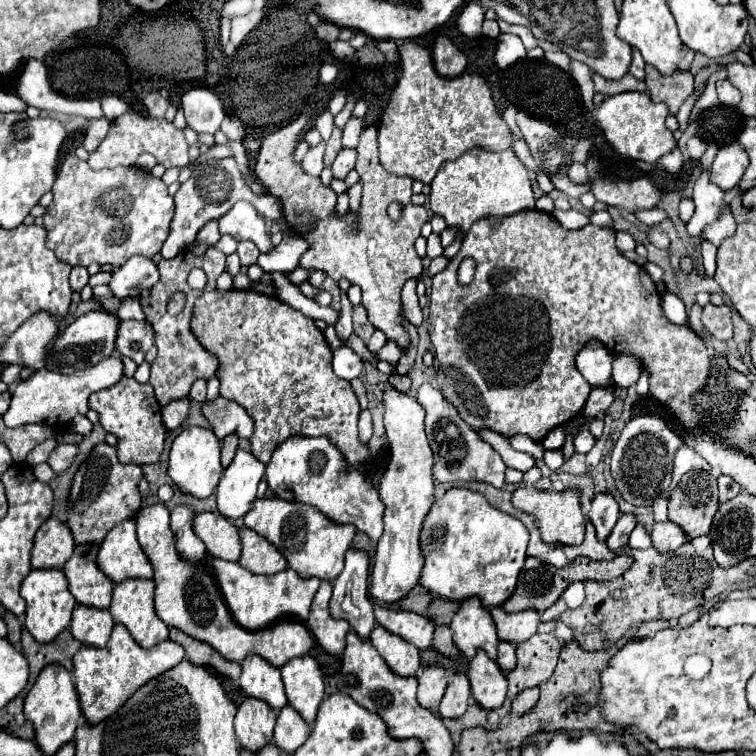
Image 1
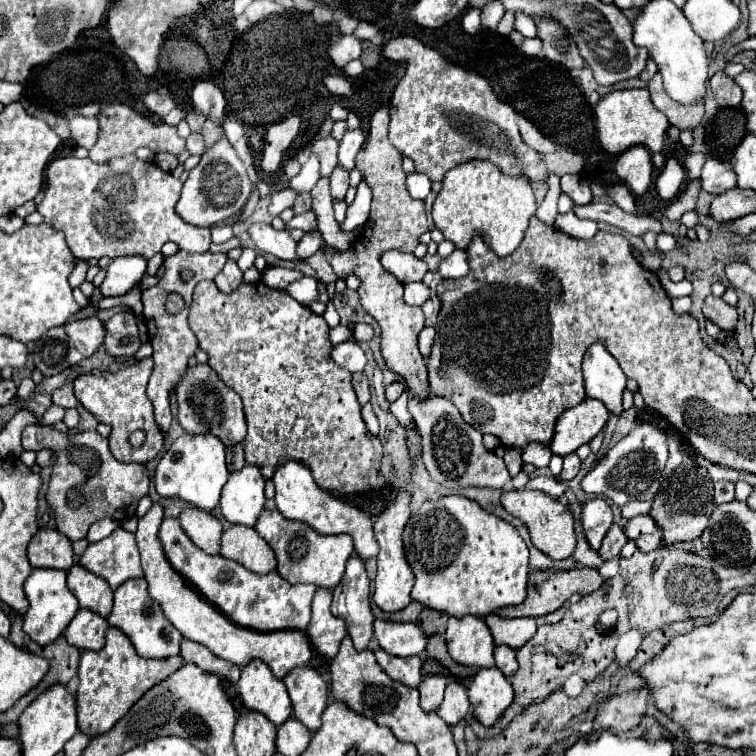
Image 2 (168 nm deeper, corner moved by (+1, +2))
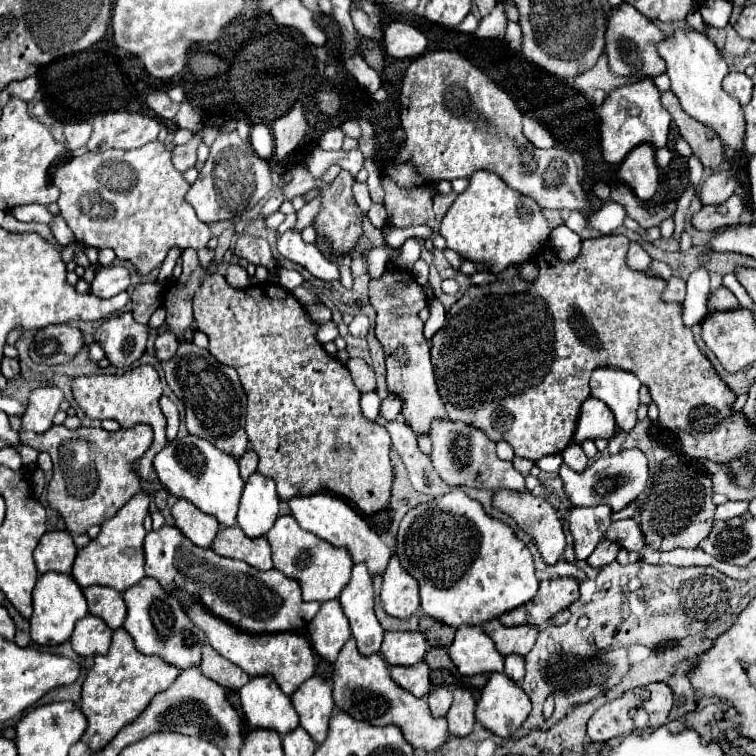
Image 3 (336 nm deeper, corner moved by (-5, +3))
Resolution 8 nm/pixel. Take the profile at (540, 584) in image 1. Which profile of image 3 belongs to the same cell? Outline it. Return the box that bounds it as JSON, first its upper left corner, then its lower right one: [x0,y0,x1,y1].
[499,578,579,626]

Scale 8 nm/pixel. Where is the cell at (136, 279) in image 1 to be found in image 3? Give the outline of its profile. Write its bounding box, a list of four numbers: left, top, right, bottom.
[91,264,131,298]

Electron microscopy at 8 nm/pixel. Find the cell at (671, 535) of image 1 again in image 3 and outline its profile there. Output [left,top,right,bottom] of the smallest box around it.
[605,518,645,554]

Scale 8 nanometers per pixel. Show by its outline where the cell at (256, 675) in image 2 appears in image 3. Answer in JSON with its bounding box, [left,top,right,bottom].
[241,676,299,736]

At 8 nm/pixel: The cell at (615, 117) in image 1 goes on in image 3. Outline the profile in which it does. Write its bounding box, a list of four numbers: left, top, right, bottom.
[597,78,671,164]

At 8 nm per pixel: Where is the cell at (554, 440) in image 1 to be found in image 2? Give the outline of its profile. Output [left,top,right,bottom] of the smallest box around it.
[549,399,609,455]

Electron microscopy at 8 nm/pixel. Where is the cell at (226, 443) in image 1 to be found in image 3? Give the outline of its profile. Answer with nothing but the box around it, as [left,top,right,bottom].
[239,450,257,480]

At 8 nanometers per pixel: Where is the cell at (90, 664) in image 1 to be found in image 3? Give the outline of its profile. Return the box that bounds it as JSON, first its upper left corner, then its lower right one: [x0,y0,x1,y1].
[81,630,179,752]

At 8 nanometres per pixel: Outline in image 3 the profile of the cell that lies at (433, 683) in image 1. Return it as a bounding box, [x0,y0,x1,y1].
[427,686,451,718]

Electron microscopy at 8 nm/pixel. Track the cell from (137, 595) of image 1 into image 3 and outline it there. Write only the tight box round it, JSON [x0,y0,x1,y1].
[123,578,207,670]

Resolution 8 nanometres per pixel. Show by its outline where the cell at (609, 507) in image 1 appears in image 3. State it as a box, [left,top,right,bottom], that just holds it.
[569,506,611,560]

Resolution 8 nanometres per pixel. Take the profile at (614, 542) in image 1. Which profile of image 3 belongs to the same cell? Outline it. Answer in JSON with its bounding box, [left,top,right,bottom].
[587,540,619,566]

